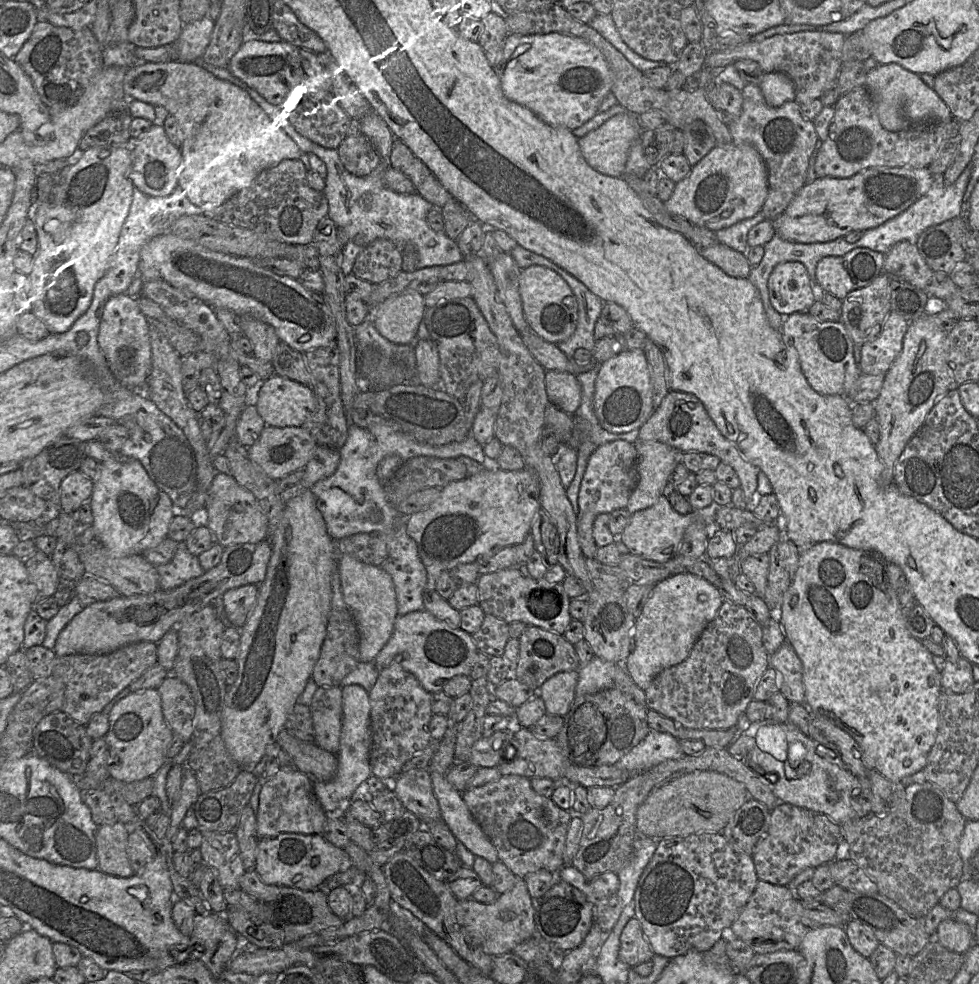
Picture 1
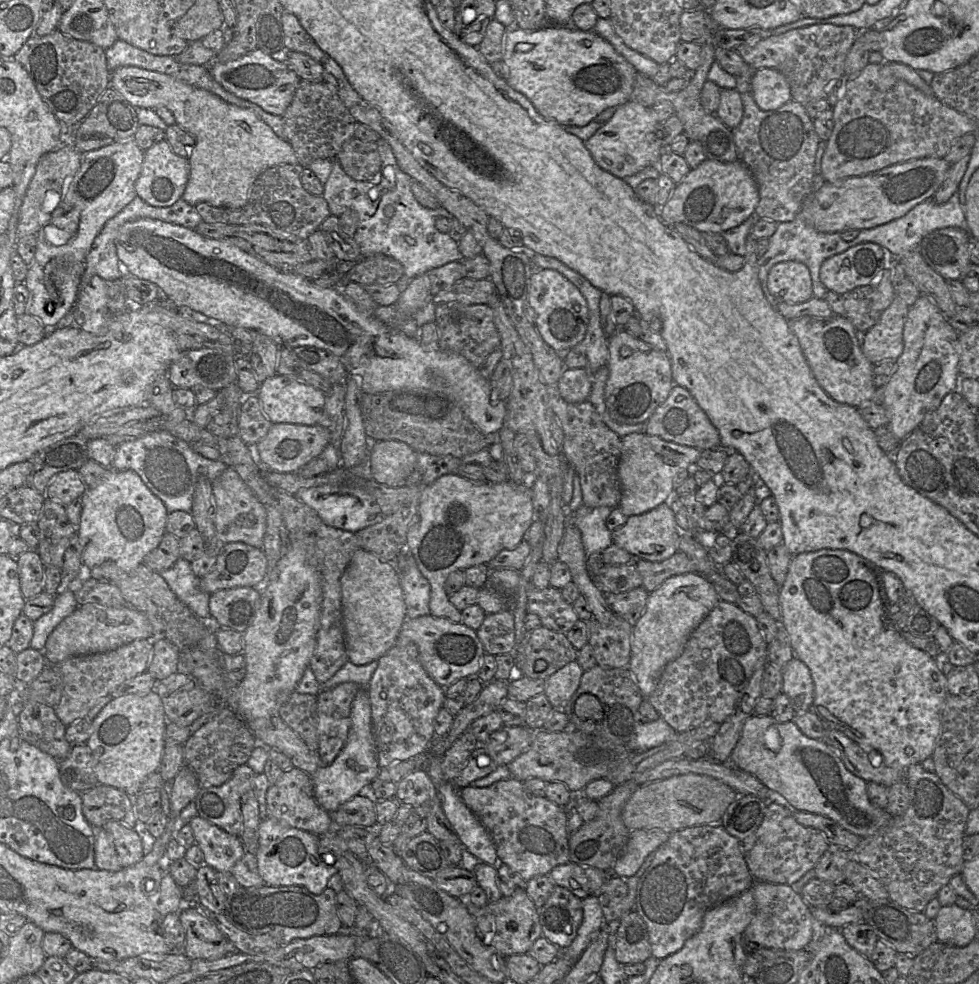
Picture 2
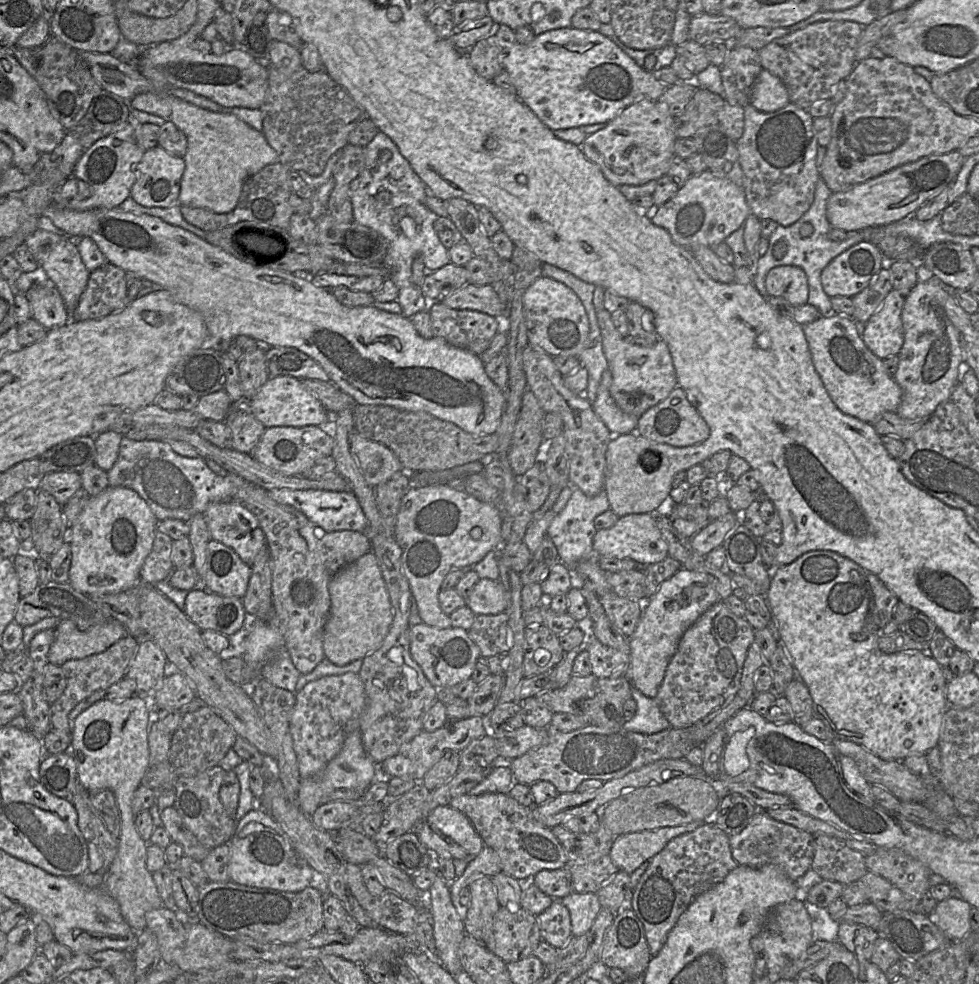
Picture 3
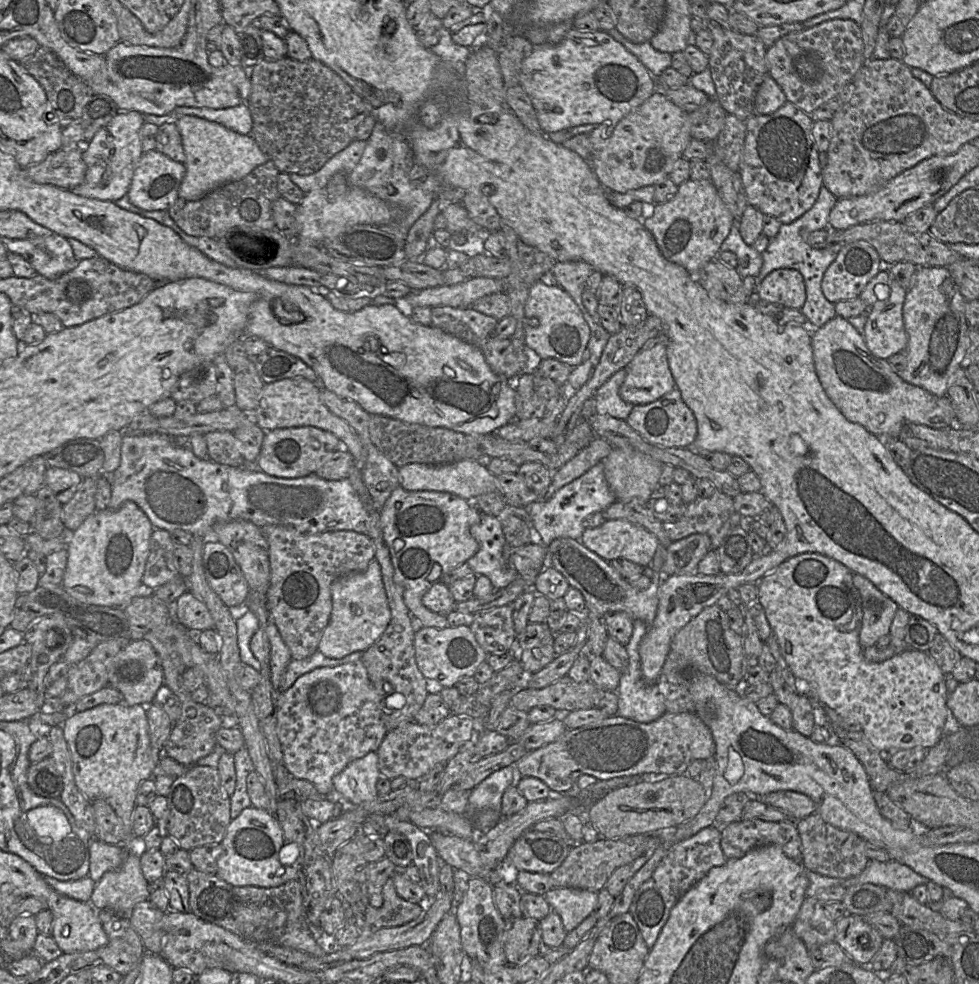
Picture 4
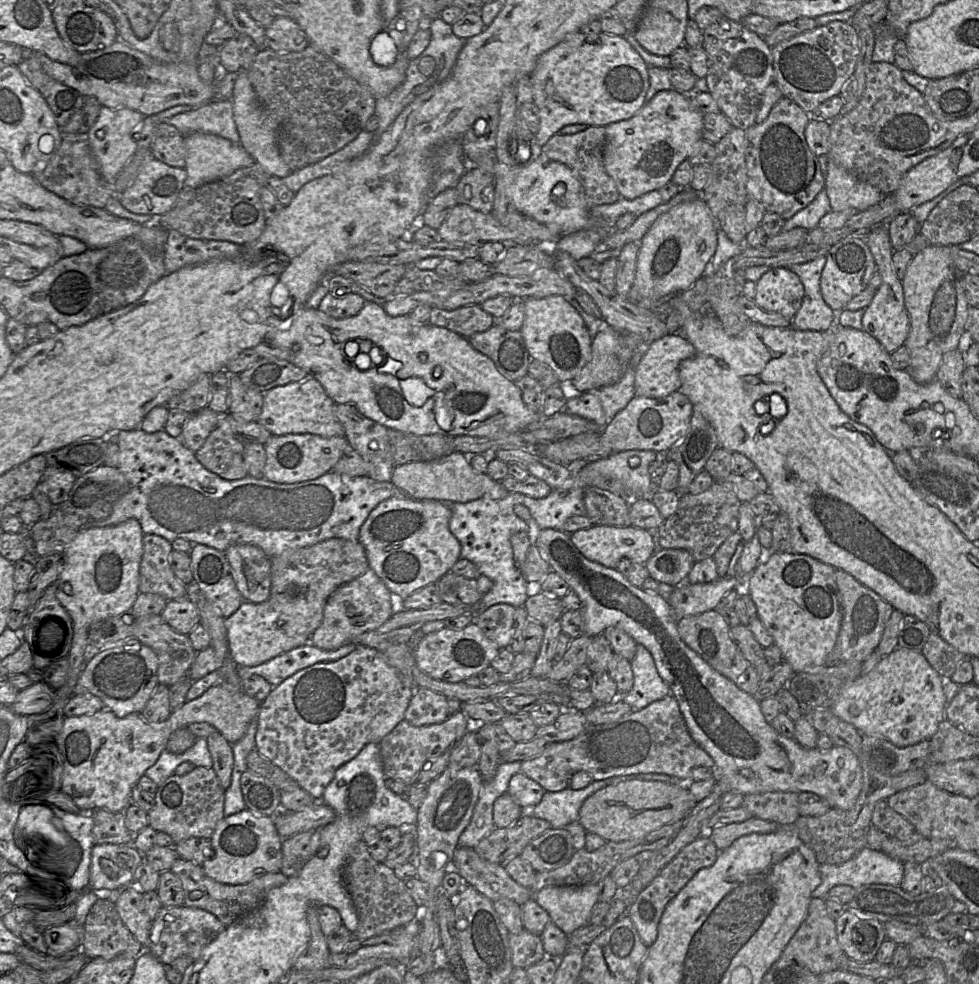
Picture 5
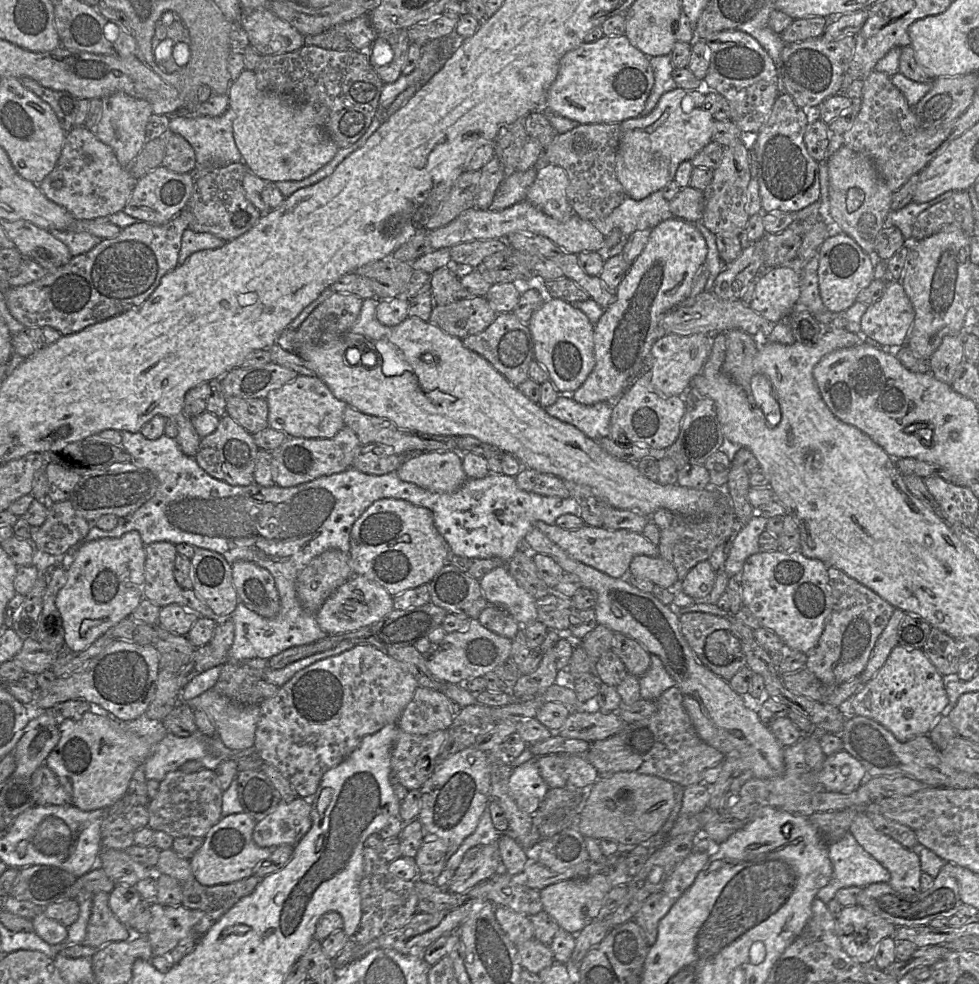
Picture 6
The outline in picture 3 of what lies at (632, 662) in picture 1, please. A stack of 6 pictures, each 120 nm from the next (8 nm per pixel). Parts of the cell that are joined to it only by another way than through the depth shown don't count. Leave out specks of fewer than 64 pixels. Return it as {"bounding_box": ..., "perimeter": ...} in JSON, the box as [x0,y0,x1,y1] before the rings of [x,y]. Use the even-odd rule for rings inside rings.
{"bounding_box":[625,569,718,699],"perimeter":[[[680,569],[665,580],[654,596],[642,603],[640,620],[630,637],[630,662],[625,676],[631,685],[654,699],[683,634],[718,601],[714,586],[701,573]]]}

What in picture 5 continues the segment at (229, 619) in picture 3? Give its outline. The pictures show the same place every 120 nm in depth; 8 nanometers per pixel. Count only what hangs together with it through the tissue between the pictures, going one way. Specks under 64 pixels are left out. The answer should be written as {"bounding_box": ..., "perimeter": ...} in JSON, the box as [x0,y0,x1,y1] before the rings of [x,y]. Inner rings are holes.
{"bounding_box":[161,597,201,635],"perimeter":[[[187,597],[168,600],[161,616],[173,629],[185,635],[201,622],[199,610]]]}

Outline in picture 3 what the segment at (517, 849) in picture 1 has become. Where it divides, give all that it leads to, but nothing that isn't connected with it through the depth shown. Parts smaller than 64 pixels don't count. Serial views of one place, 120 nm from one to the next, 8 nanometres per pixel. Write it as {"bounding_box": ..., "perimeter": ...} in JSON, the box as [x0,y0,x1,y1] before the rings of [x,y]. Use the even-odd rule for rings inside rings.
{"bounding_box":[449,793,568,882],"perimeter":[[[469,793],[452,799],[449,805],[471,821],[473,827],[483,839],[484,845],[491,847],[499,856],[502,871],[521,882],[531,882],[533,876],[541,870],[555,870],[567,865],[568,856],[552,829],[538,822],[532,813],[532,807],[524,806],[506,793],[484,793],[471,795]]]}

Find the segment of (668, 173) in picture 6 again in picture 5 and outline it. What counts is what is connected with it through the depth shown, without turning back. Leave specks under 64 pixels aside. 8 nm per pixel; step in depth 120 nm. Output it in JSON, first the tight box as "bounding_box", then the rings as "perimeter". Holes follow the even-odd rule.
{"bounding_box":[603,89,703,200],"perimeter":[[[671,89],[657,92],[633,117],[605,126],[603,163],[621,197],[632,200],[650,191],[659,190],[671,181],[677,167],[688,159],[695,145],[702,139],[703,116],[692,107],[689,94]]]}

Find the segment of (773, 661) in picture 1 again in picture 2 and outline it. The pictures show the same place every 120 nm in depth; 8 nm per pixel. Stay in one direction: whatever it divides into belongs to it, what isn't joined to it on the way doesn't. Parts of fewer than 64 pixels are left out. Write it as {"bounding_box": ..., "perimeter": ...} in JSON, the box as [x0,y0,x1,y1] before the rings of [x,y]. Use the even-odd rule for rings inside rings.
{"bounding_box":[782,658,814,714],"perimeter":[[[793,658],[782,670],[782,693],[785,694],[796,714],[810,710],[814,701],[814,683],[809,668]]]}

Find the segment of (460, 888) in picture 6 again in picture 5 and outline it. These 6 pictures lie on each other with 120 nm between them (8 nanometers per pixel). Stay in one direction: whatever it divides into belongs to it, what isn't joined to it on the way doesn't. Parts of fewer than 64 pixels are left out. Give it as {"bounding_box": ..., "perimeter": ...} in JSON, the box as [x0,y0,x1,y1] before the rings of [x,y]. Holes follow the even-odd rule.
{"bounding_box":[473,812,550,867],"perimeter":[[[525,812],[512,825],[493,830],[473,849],[481,858],[505,867],[505,864],[519,856],[531,841],[550,828],[548,821]]]}

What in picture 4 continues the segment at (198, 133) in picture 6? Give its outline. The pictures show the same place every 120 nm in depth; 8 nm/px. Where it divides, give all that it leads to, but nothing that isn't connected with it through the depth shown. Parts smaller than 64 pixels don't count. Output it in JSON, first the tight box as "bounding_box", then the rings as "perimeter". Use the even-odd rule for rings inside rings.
{"bounding_box":[173,104,253,135],"perimeter":[[[247,104],[223,109],[180,106],[175,108],[173,112],[176,117],[189,115],[219,123],[242,135],[251,135],[253,128],[253,119]]]}

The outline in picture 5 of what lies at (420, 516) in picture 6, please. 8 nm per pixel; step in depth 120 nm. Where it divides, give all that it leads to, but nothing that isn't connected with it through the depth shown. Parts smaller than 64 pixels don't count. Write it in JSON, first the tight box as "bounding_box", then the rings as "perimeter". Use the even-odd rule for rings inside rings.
{"bounding_box":[358,496,461,601],"perimeter":[[[392,496],[381,501],[362,524],[358,541],[365,548],[369,567],[393,593],[395,601],[402,601],[417,589],[436,583],[461,558],[461,544],[449,529],[451,514],[449,505],[441,501]]]}

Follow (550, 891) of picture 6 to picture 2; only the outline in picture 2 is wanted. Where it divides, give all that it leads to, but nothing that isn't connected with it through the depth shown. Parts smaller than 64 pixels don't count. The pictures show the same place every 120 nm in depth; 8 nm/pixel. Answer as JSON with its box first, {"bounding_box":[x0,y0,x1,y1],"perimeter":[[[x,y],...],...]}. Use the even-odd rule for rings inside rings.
{"bounding_box":[557,895,607,962],"perimeter":[[[590,895],[582,899],[583,920],[577,935],[570,946],[561,948],[557,957],[576,962],[584,950],[595,940],[599,932],[607,925],[598,896]]]}

